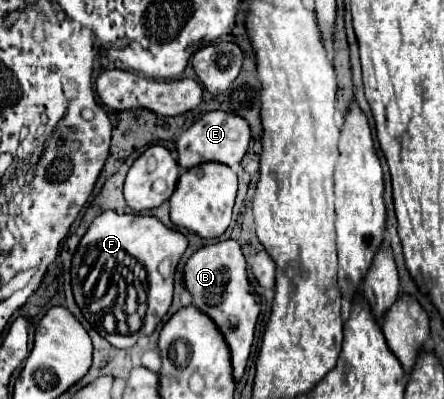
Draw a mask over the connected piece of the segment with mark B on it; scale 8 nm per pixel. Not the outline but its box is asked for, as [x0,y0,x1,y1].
[183,239,259,381]

